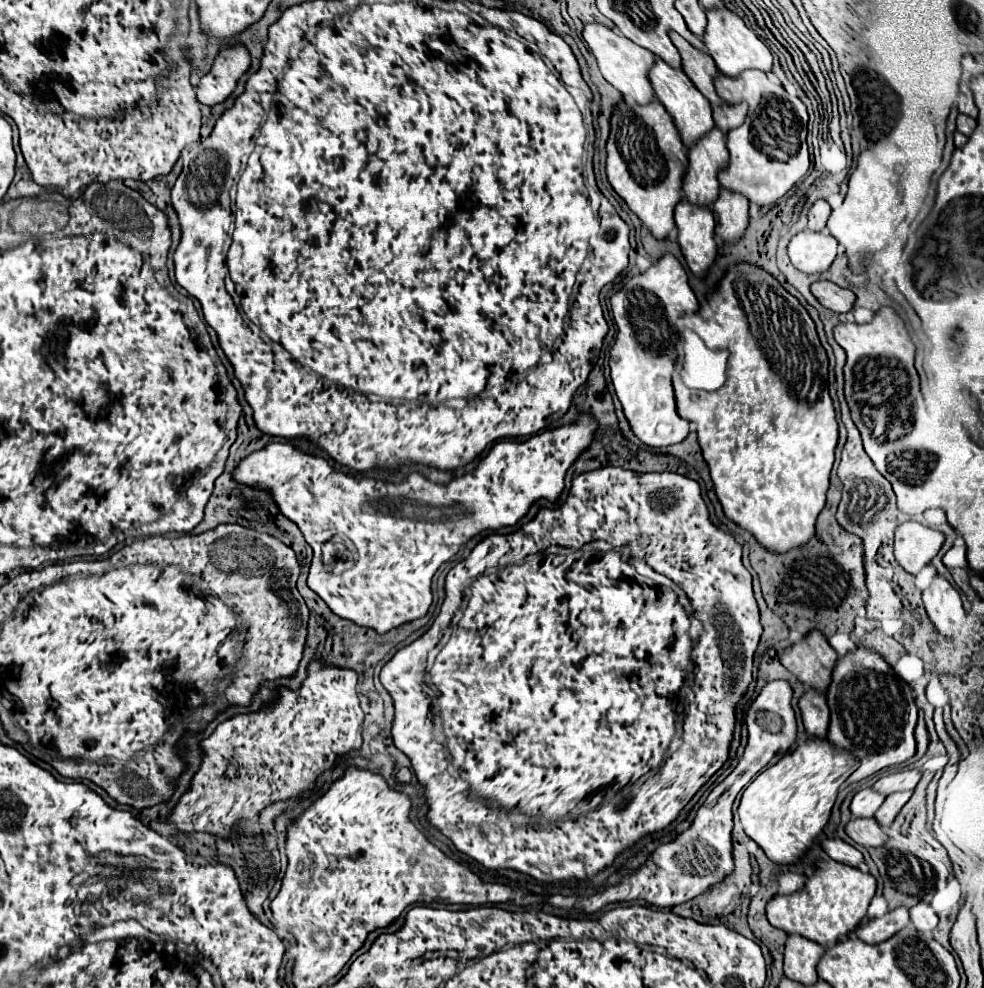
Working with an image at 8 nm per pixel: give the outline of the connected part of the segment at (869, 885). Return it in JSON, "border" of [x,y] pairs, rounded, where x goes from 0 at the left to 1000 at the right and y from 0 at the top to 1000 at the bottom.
{"border":[[[847,869],[830,871],[826,886],[818,896],[804,906],[786,906],[779,912],[779,930],[786,938],[798,944],[810,944],[832,956],[847,956],[861,948],[879,928],[885,908],[889,906],[889,890],[883,884],[875,884],[871,878],[851,873]]]}

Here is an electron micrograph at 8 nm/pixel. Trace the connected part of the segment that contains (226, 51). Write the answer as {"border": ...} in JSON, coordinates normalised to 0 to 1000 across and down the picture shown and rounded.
{"border":[[[229,46],[218,60],[212,76],[208,76],[198,90],[202,104],[212,108],[229,104],[239,92],[243,78],[253,70],[253,64],[255,58],[247,46]]]}

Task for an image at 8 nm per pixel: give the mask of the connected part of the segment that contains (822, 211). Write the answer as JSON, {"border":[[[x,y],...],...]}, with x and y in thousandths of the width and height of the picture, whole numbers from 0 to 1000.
{"border":[[[832,201],[824,207],[822,212],[822,232],[824,234],[836,234],[838,228],[840,228],[840,222],[842,222],[842,216],[845,216],[845,210],[838,201]]]}

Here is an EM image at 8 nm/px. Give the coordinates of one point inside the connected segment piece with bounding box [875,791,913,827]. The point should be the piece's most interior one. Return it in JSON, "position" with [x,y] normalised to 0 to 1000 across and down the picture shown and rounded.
{"position":[907,815]}

